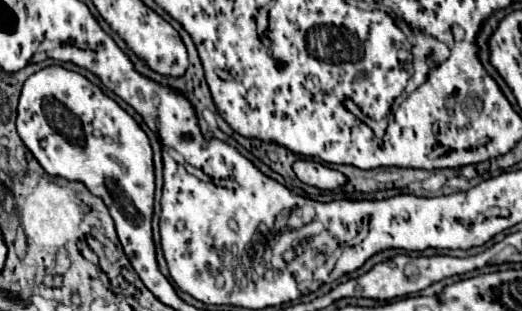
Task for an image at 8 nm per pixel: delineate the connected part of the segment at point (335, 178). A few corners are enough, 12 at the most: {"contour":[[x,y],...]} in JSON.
{"contour":[[295,160],[293,172],[309,186],[333,190],[345,176],[315,160]]}

